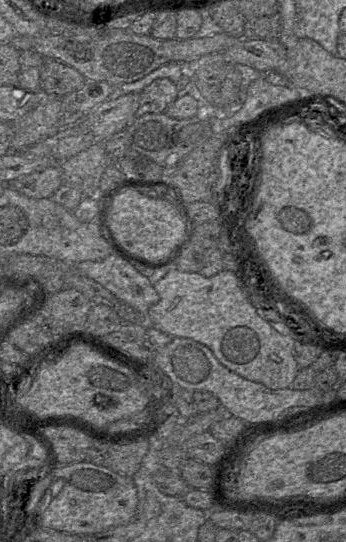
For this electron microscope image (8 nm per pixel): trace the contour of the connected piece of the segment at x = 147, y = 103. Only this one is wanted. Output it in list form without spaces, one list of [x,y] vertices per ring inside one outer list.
[[[158,78],[140,92],[137,116],[164,113],[180,95],[178,86],[168,78]]]

